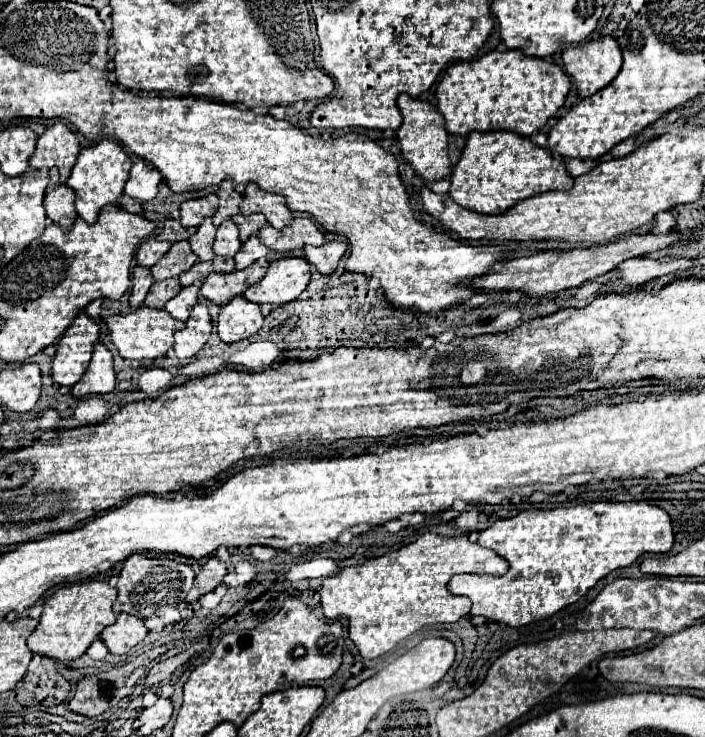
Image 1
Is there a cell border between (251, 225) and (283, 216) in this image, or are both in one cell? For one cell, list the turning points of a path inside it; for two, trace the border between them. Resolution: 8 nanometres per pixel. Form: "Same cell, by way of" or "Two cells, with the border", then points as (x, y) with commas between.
Two cells, with the border (240, 212), (246, 216), (250, 216), (250, 214), (253, 213), (263, 213), (263, 215), (266, 217), (266, 220), (268, 221), (268, 224)

